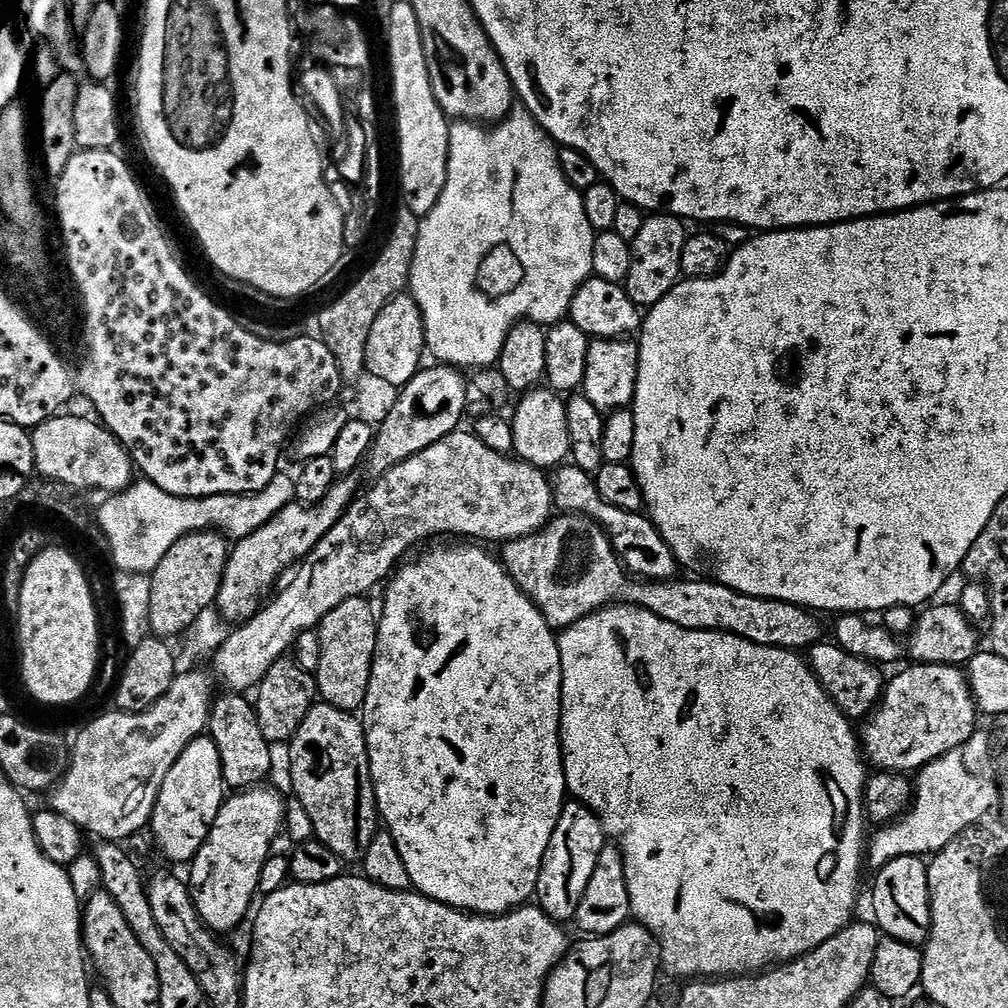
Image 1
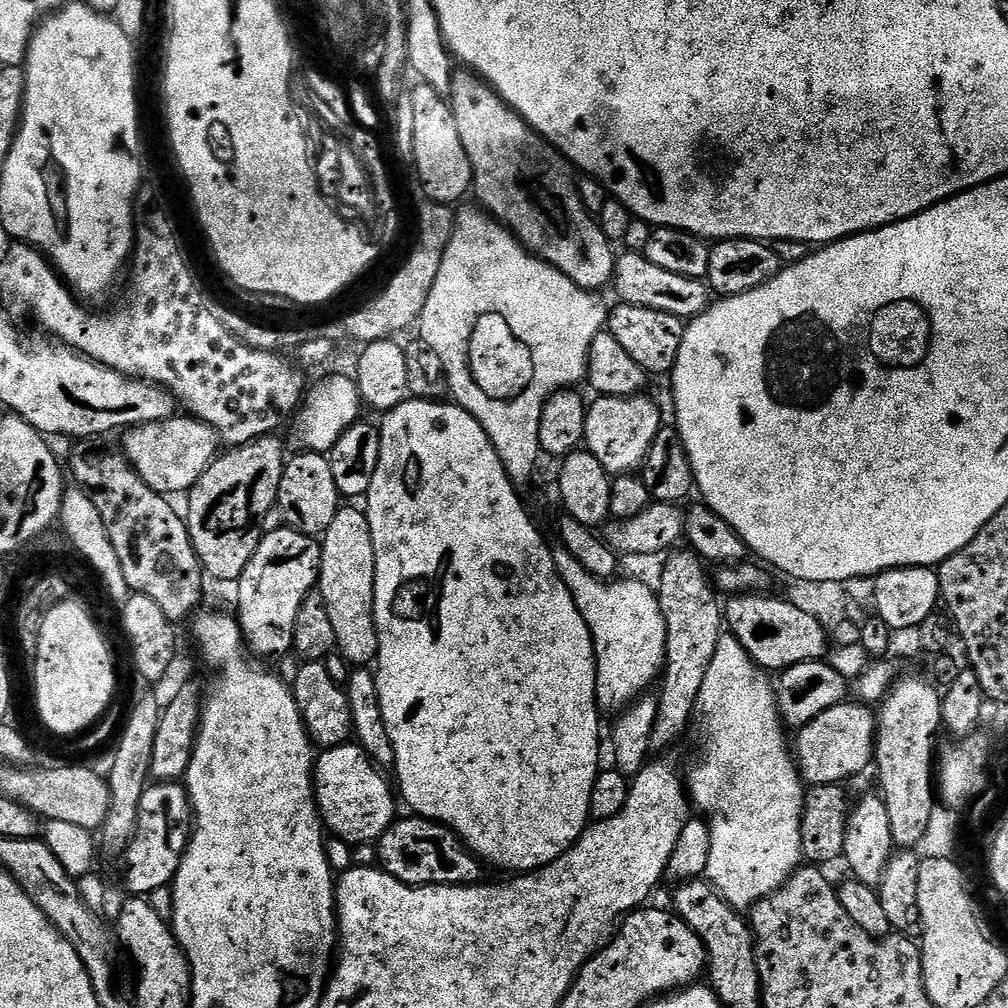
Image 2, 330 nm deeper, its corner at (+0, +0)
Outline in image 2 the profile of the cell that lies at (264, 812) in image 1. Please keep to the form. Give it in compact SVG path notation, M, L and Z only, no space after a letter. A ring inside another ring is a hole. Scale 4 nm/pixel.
M355 742L325 748L317 755L316 803L324 817L325 829L335 839L343 840L349 846L371 844L379 841L380 835L397 820L398 796L393 781L383 775L387 776L380 765Z

